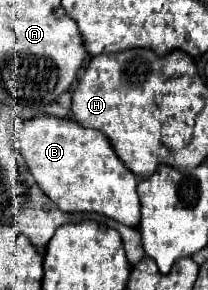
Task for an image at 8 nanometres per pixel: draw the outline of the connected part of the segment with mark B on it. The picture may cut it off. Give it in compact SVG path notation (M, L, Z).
M39 116L23 124L17 136L17 148L41 190L63 212L97 212L119 224L139 226L137 176L117 158L103 132L83 128L69 118Z

